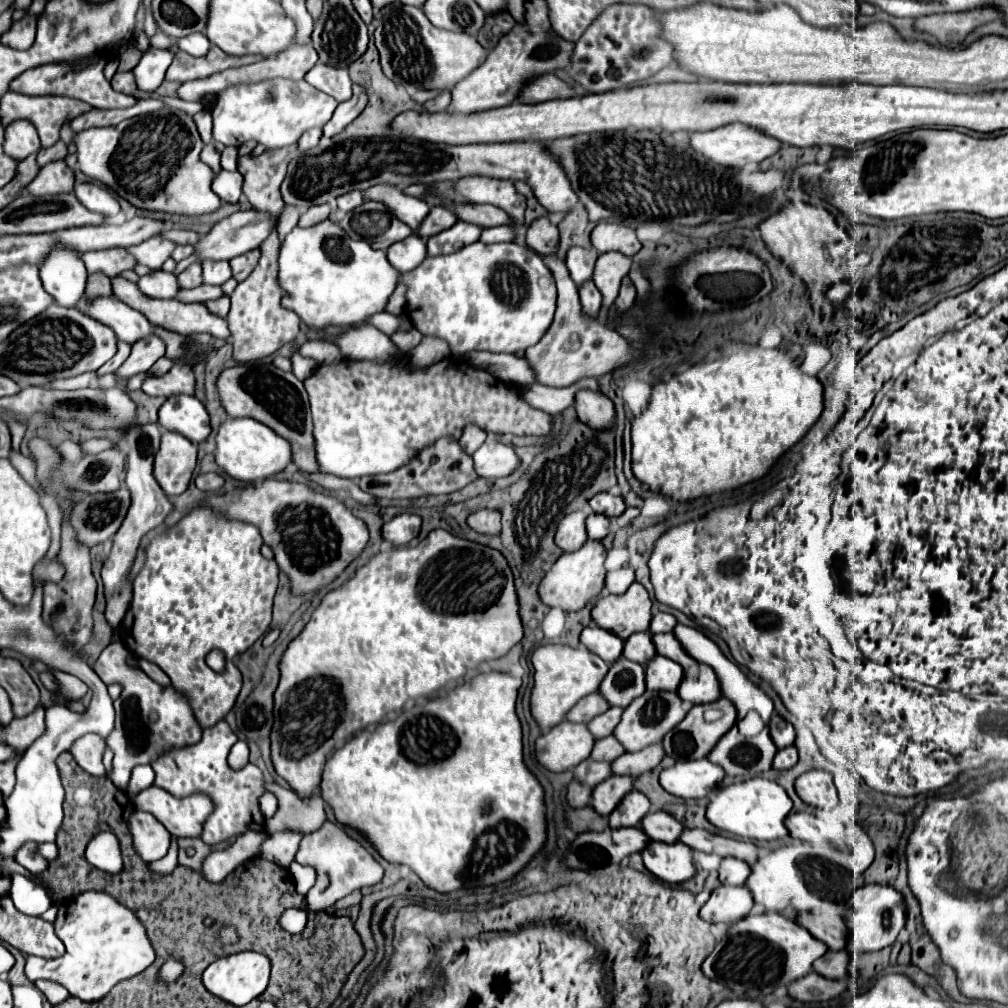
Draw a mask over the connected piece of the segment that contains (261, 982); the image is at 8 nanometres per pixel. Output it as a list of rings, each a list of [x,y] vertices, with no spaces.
[[[240,952],[240,954],[230,954],[230,956],[224,956],[224,958],[218,958],[216,962],[212,962],[204,970],[202,980],[204,980],[204,986],[208,988],[208,992],[212,992],[214,996],[222,998],[228,1004],[244,1006],[266,990],[268,976],[270,976],[268,956],[264,956],[260,952]]]

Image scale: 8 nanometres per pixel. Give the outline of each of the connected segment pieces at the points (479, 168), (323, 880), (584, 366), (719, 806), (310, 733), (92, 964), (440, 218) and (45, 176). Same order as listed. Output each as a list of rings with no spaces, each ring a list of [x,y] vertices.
[[[382,136],[382,138],[350,138],[326,150],[308,150],[294,158],[282,182],[282,198],[286,204],[306,212],[314,204],[326,204],[344,192],[368,190],[376,184],[392,184],[406,188],[410,184],[432,184],[458,180],[464,176],[494,176],[508,180],[524,180],[532,186],[536,198],[550,212],[566,214],[578,202],[576,192],[564,174],[564,166],[544,142],[504,142],[504,144],[468,144],[448,146],[418,138]]]
[[[326,822],[320,830],[310,832],[300,842],[300,852],[296,854],[296,862],[316,868],[318,878],[316,884],[306,894],[306,908],[310,912],[320,912],[330,908],[336,900],[352,894],[358,888],[374,886],[382,880],[384,868],[374,860],[374,856],[352,836],[346,834],[344,828],[338,824]]]
[[[542,256],[546,266],[552,270],[556,286],[558,286],[558,308],[554,314],[554,322],[548,328],[548,332],[542,336],[542,340],[530,348],[526,348],[524,358],[528,360],[530,368],[534,370],[536,382],[552,388],[562,388],[578,382],[580,378],[606,374],[638,356],[636,350],[630,348],[628,340],[622,338],[616,330],[606,328],[604,324],[598,324],[594,318],[586,318],[580,308],[578,300],[578,288],[572,282],[566,264],[558,260],[556,256]]]
[[[752,778],[740,784],[730,784],[722,790],[716,790],[710,796],[710,804],[706,810],[706,818],[720,830],[750,838],[750,840],[778,840],[788,836],[786,830],[786,816],[792,810],[792,800],[788,798],[786,790],[772,780],[766,778]]]
[[[432,530],[418,546],[396,548],[392,552],[376,554],[366,566],[362,566],[356,572],[356,576],[352,580],[348,580],[344,586],[340,586],[336,590],[330,590],[322,598],[320,606],[314,610],[306,628],[288,644],[284,656],[280,660],[280,684],[274,694],[274,728],[270,734],[272,736],[272,762],[274,762],[278,776],[282,776],[302,800],[312,798],[314,794],[320,792],[322,768],[336,746],[340,746],[350,736],[364,730],[366,726],[382,722],[390,712],[400,712],[408,700],[416,700],[420,696],[428,698],[430,694],[442,690],[444,686],[464,678],[466,672],[476,670],[480,662],[502,658],[504,654],[508,654],[508,650],[514,644],[518,644],[522,640],[522,636],[524,636],[524,626],[520,620],[520,600],[516,594],[516,586],[514,586],[514,574],[502,552],[486,548],[486,546],[470,542],[470,540],[464,540],[464,538],[458,538],[458,536],[452,536],[446,530]]]
[[[82,892],[60,904],[56,916],[56,934],[66,946],[66,954],[54,960],[28,956],[26,976],[36,982],[40,978],[58,982],[84,1002],[104,998],[118,982],[144,972],[154,962],[154,950],[148,942],[140,920],[106,892]]]
[[[434,206],[434,208],[430,210],[430,214],[426,216],[426,220],[422,222],[418,236],[430,238],[430,236],[434,236],[434,234],[440,234],[440,232],[446,230],[446,228],[452,228],[456,222],[458,222],[458,216],[456,216],[450,208]]]
[[[64,160],[50,162],[40,168],[38,176],[24,188],[24,192],[32,196],[48,196],[48,194],[68,194],[74,186],[74,172],[66,166]]]

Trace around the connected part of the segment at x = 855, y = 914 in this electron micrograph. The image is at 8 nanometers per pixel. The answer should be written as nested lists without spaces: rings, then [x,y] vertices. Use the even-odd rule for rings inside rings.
[[[866,884],[852,894],[850,904],[852,904],[852,912],[848,918],[850,950],[874,952],[874,950],[882,950],[894,944],[898,932],[902,930],[906,922],[906,906],[904,906],[904,898],[900,892],[896,892],[892,886]]]

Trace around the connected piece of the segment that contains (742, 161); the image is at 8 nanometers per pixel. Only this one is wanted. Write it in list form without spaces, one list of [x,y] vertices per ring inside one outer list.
[[[740,122],[736,124],[728,124],[728,126],[720,126],[716,130],[708,130],[708,132],[690,132],[688,134],[688,142],[692,144],[692,148],[696,152],[700,152],[702,156],[708,156],[708,160],[716,162],[716,164],[724,164],[730,168],[742,168],[750,162],[762,162],[764,158],[772,156],[774,152],[778,152],[780,142],[776,138],[770,138],[762,132],[758,132],[756,128],[744,126]]]

